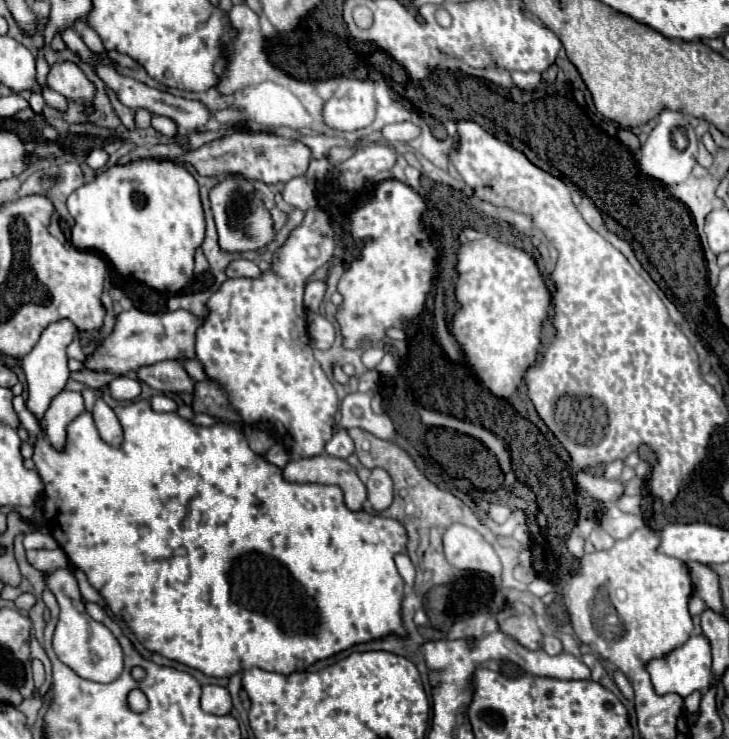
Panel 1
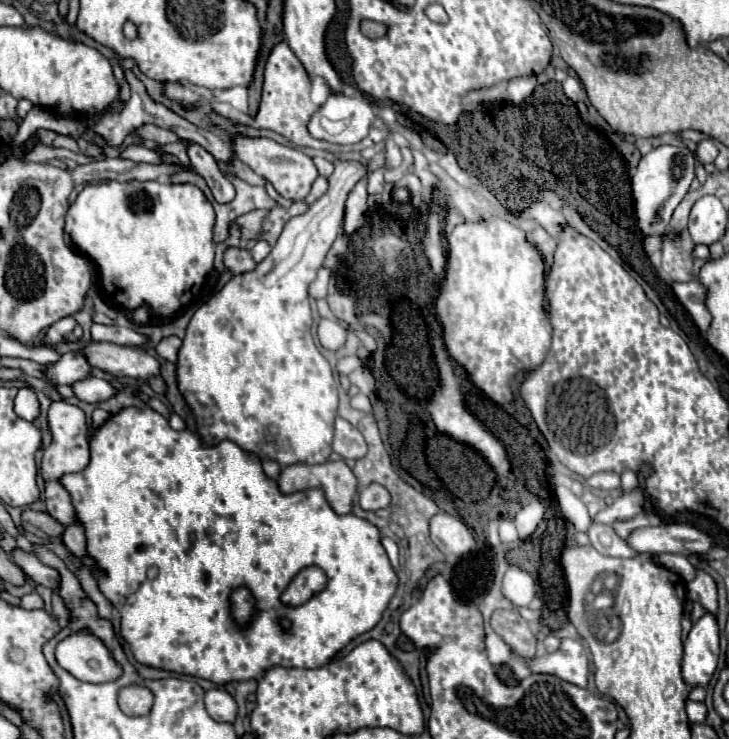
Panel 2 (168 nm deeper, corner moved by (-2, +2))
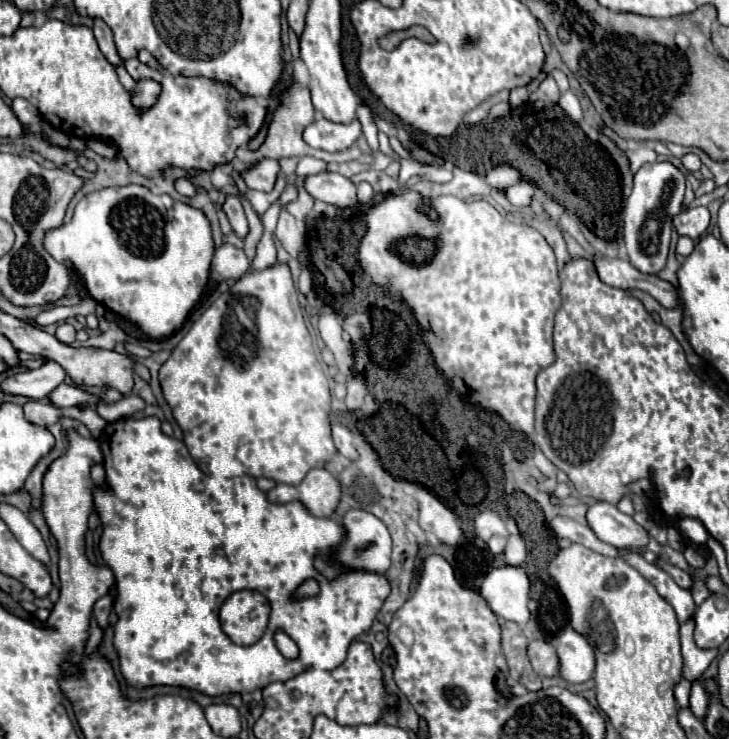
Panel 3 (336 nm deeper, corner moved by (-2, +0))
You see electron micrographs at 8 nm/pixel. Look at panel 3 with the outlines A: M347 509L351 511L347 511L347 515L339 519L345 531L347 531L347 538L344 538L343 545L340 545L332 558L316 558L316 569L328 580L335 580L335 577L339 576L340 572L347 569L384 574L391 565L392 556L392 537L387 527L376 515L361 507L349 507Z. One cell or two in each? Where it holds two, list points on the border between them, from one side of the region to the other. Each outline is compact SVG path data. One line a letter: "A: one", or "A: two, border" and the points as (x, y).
A: one

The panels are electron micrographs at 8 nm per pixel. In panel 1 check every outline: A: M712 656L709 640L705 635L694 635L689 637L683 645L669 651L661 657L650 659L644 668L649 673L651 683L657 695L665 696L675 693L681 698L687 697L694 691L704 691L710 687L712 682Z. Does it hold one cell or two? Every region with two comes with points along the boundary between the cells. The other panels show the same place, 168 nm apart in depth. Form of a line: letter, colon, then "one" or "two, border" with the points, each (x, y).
A: one

